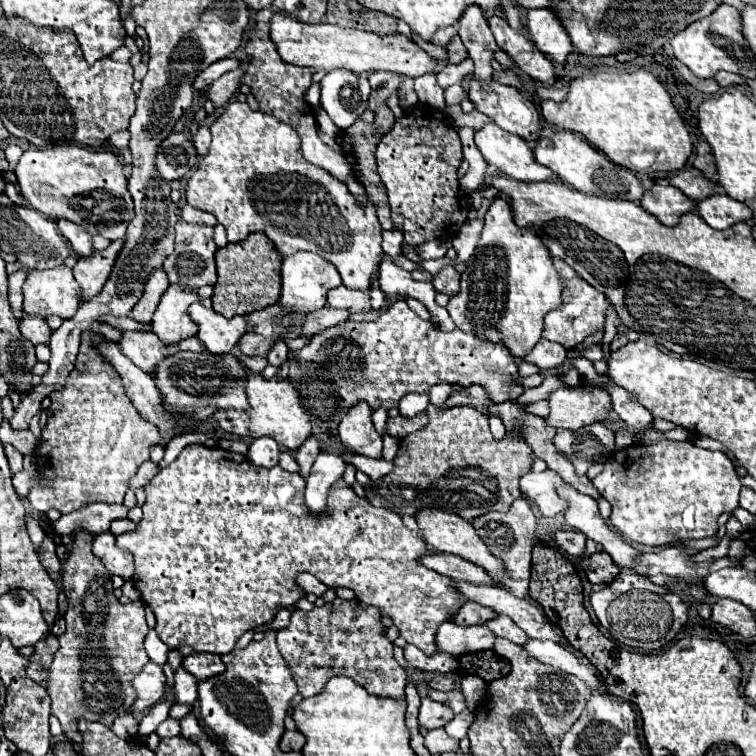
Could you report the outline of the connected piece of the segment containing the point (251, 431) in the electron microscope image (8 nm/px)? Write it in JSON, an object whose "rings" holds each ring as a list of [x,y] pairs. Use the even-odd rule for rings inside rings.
{"rings":[[[248,372],[246,374],[246,396],[250,402],[248,410],[216,410],[214,418],[220,424],[222,430],[236,434],[240,438],[262,438],[270,436],[274,438],[280,446],[288,450],[298,450],[298,446],[310,436],[312,426],[310,426],[310,416],[302,410],[300,406],[300,396],[296,388],[290,384],[290,380],[284,378],[272,378],[266,380],[262,372]]]}

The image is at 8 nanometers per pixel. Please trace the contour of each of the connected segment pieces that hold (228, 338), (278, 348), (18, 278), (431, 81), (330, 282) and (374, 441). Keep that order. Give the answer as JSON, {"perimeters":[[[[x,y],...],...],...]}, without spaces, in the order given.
{"perimeters":[[[[200,302],[190,306],[190,316],[200,326],[200,340],[212,354],[232,352],[232,348],[238,346],[240,338],[246,332],[254,330],[254,324],[250,324],[244,316],[234,316],[228,320],[222,314],[204,308]]],[[[276,340],[274,346],[272,346],[270,352],[268,352],[268,362],[270,362],[272,366],[280,368],[286,358],[288,358],[288,346],[286,346],[286,342],[284,342],[284,340]]],[[[22,268],[8,276],[8,302],[10,302],[12,314],[18,322],[24,316],[24,312],[22,312],[22,284],[24,284],[24,280],[26,280],[26,272]]],[[[420,76],[420,78],[416,78],[414,90],[416,90],[416,96],[418,96],[418,100],[422,104],[428,104],[428,106],[438,108],[438,110],[446,108],[444,90],[436,84],[436,76]]],[[[296,252],[292,256],[286,256],[282,262],[282,296],[278,302],[286,308],[314,312],[326,306],[328,290],[336,288],[338,284],[342,284],[342,280],[332,262],[312,252]]],[[[366,402],[354,404],[338,424],[340,440],[346,448],[368,458],[382,456],[382,436],[372,424],[372,408]]]]}

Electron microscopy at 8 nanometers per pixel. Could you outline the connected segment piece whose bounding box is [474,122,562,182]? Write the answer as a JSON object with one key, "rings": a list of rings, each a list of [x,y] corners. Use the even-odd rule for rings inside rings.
{"rings":[[[494,122],[486,124],[482,130],[476,132],[476,146],[482,152],[484,160],[504,174],[520,182],[562,182],[550,168],[536,162],[532,148],[520,138],[502,128]]]}

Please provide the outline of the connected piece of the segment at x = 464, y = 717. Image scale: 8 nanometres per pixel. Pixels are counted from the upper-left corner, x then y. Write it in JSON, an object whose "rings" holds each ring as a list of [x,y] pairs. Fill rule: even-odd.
{"rings":[[[466,708],[464,712],[456,714],[444,728],[446,728],[446,732],[448,732],[452,738],[462,740],[462,738],[466,736],[466,732],[468,732],[468,728],[470,728],[472,722],[474,722],[474,714],[472,714],[472,710]]]}

